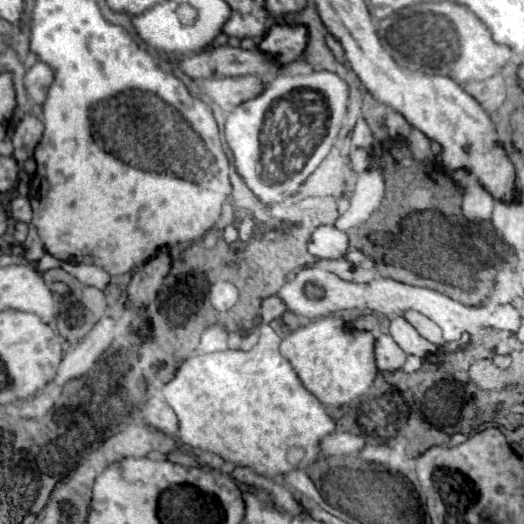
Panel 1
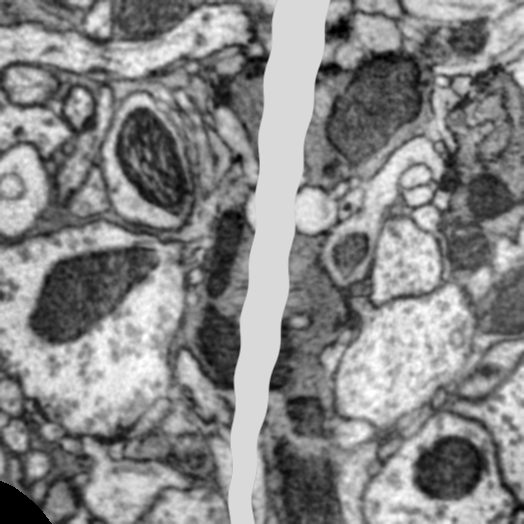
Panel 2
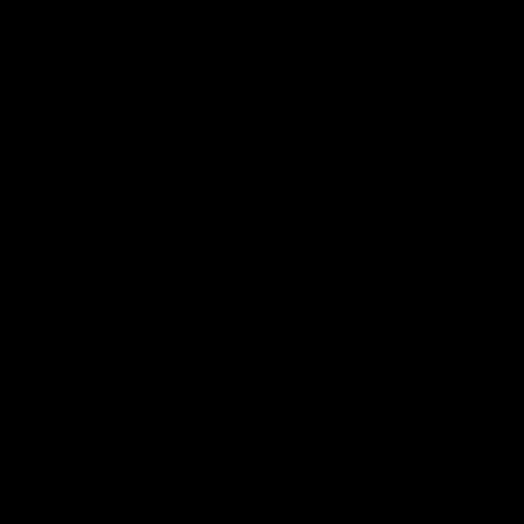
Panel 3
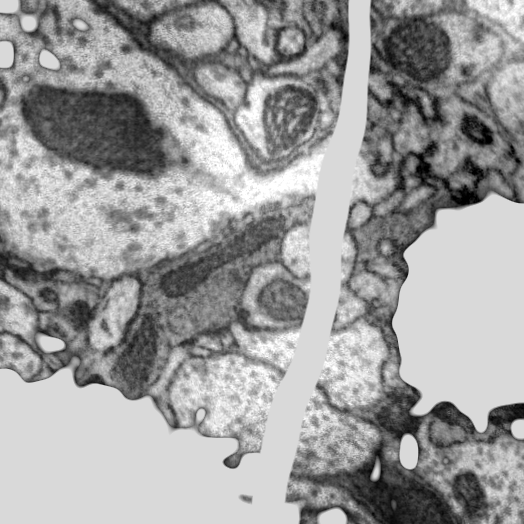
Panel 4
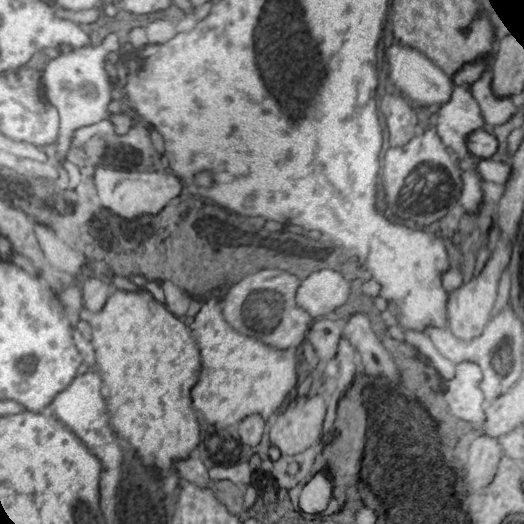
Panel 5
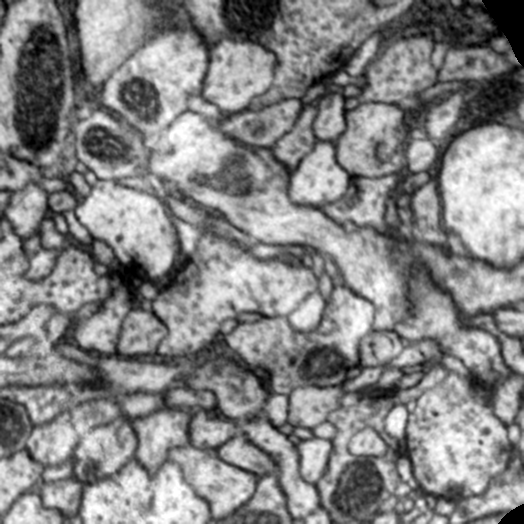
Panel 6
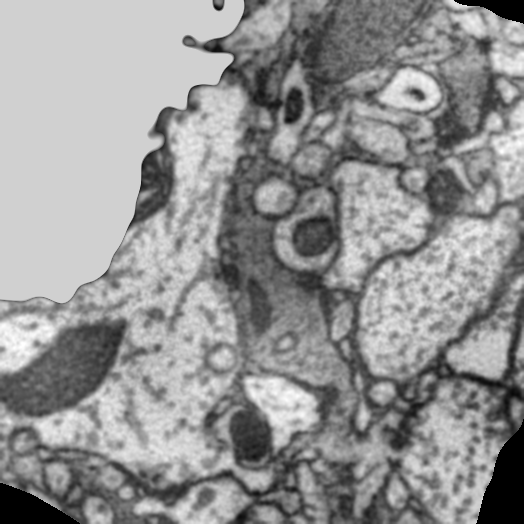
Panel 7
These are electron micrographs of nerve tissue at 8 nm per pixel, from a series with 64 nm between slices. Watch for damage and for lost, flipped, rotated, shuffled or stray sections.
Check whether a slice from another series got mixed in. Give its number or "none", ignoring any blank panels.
6

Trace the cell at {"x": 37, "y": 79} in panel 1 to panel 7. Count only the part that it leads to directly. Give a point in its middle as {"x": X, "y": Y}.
{"x": 25, "y": 441}

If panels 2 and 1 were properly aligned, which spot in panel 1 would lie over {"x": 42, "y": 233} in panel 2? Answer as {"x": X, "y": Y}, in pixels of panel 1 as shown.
{"x": 165, "y": 61}

